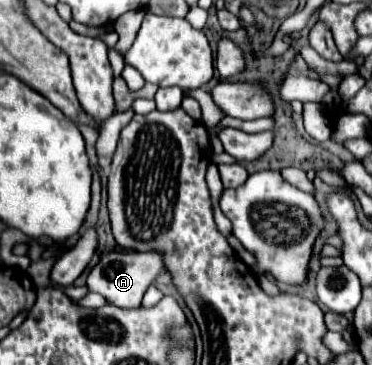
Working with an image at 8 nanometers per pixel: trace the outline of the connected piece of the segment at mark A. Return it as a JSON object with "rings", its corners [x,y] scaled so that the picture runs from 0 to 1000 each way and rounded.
{"rings":[[[290,693],[280,699],[263,726],[247,732],[247,742],[237,748],[231,781],[242,797],[269,803],[296,836],[312,836],[325,844],[368,844],[382,836],[382,814],[392,803],[392,792],[414,775],[419,753],[435,742],[441,721],[435,704],[425,693]]]}

